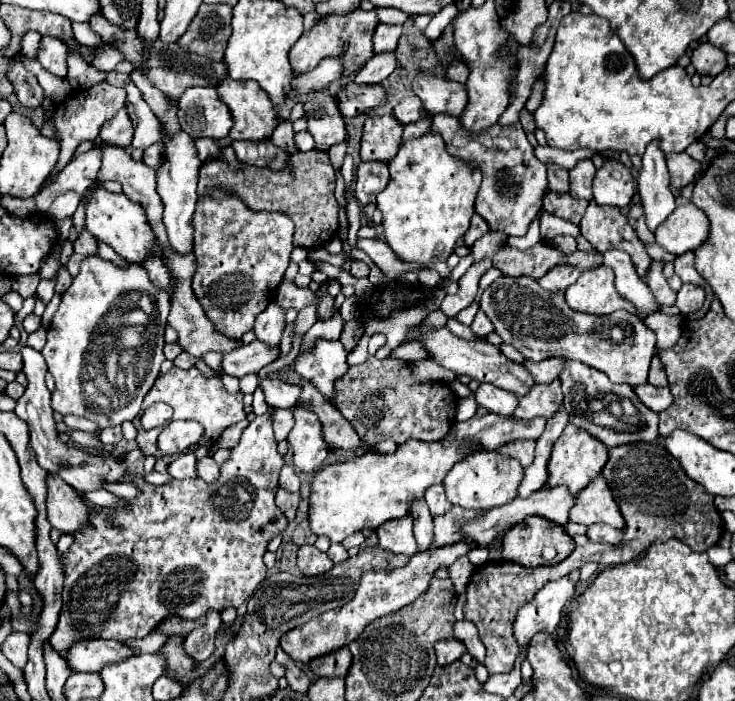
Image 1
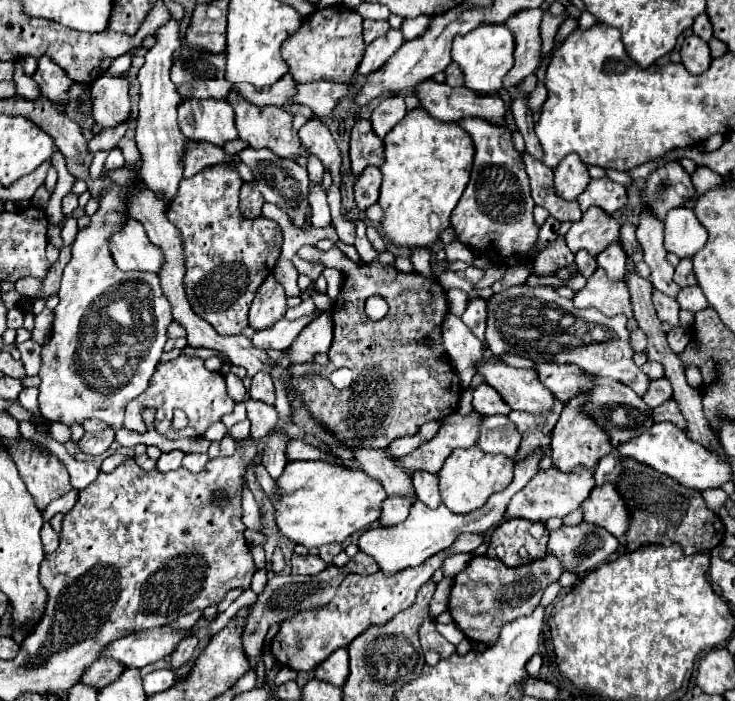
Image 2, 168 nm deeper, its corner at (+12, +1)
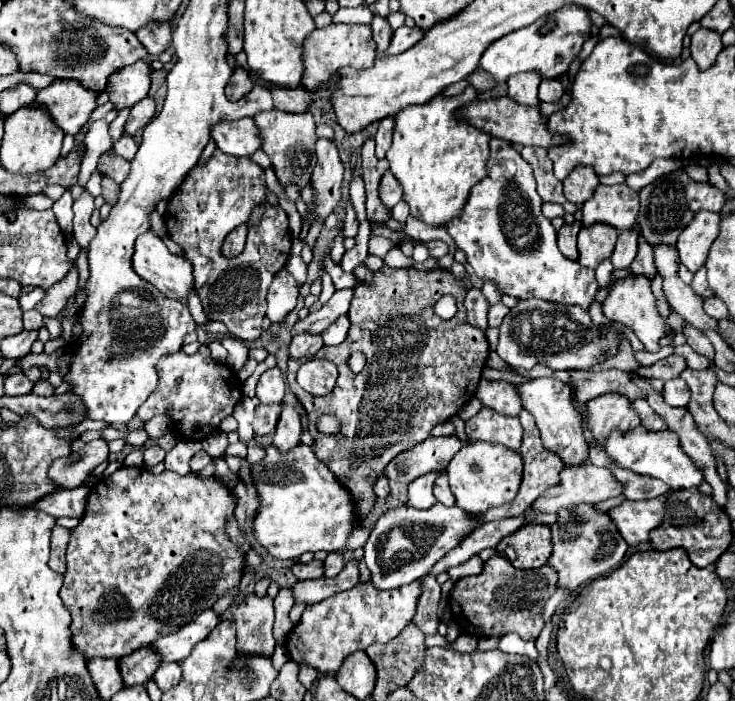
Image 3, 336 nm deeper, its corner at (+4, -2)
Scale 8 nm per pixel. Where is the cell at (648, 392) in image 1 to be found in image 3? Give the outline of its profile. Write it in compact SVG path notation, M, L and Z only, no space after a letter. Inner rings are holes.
M680 377L666 381L662 395L664 395L664 401L668 405L672 405L672 407L686 407L688 405L688 399L690 399L688 385Z

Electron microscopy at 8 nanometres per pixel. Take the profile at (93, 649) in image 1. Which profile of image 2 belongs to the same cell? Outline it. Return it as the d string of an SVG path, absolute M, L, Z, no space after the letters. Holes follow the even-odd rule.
M150 628L148 632L134 632L112 642L102 652L102 658L112 656L120 660L126 668L144 668L146 664L154 664L170 656L184 638L186 630L182 628Z

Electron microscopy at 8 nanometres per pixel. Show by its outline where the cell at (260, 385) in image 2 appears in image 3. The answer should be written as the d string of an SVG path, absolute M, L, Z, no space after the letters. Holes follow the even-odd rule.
M274 367L260 375L258 385L256 385L256 397L260 399L260 403L282 403L284 389L286 389L284 377L280 369Z

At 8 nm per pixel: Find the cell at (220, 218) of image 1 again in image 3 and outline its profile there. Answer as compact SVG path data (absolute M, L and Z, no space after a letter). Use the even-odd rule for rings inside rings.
M214 151L206 165L196 165L184 183L174 191L164 213L170 239L174 239L194 267L194 289L210 321L222 321L228 333L240 341L256 341L262 333L266 311L266 293L274 275L286 265L292 249L288 217L264 201L264 169L248 157L232 157ZM262 203L266 207L260 225L248 229L246 247L236 257L222 255L226 235L242 223L248 223L250 209Z

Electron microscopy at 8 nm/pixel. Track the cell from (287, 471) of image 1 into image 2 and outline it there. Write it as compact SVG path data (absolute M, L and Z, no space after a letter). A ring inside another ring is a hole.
M274 432L272 436L268 436L268 440L264 444L262 464L266 466L266 470L270 472L272 478L280 478L280 472L284 472L284 466L288 464L288 458L286 458L288 442L290 442L290 438L286 434Z

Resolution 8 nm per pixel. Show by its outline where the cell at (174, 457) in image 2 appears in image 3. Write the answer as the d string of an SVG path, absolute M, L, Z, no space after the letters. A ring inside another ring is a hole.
M178 441L174 445L172 451L166 453L166 459L164 459L164 465L166 469L174 471L174 473L180 473L180 475L186 475L190 473L190 459L194 453L198 453L202 449L200 441Z

